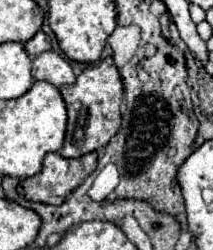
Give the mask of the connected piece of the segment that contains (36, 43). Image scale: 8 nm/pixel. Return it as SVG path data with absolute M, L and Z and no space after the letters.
M40 30L40 32L36 32L36 34L24 44L24 48L26 48L26 52L28 52L30 56L38 56L40 52L50 50L50 40L48 40L48 36Z

